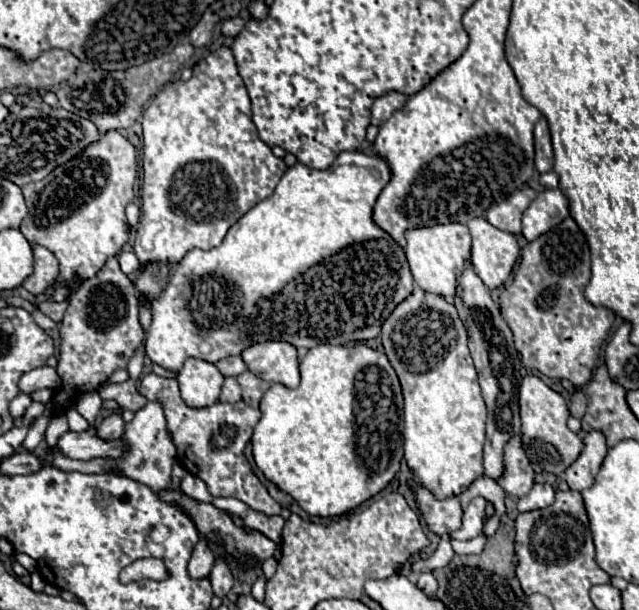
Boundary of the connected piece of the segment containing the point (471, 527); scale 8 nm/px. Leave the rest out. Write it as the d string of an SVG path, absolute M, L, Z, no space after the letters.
M477 496L471 500L467 512L463 514L463 526L459 530L455 530L451 534L451 538L457 538L457 540L471 540L475 538L481 528L483 528L483 518L485 518L485 504L487 500Z

